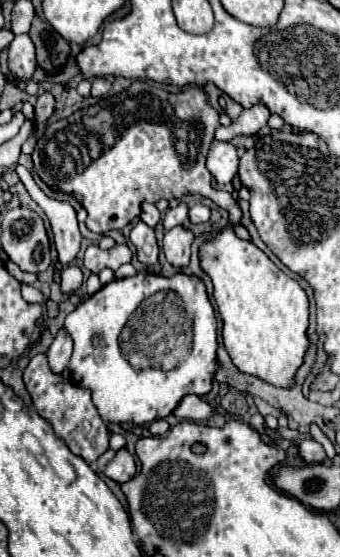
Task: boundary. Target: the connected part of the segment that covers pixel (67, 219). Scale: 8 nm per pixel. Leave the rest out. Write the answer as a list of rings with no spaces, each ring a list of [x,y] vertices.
[[[16,165],[16,173],[22,179],[24,187],[28,189],[30,197],[44,209],[44,213],[46,213],[46,217],[50,221],[60,263],[66,265],[66,263],[74,261],[78,251],[80,251],[80,241],[82,241],[80,231],[78,231],[76,211],[70,207],[70,203],[46,197],[44,191],[34,183],[30,171],[24,165]]]

